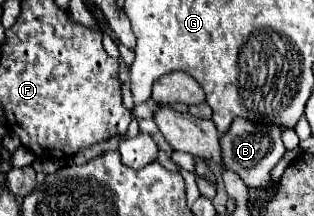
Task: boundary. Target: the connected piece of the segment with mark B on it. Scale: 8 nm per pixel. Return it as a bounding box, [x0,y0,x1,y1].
[220,119,286,191]

